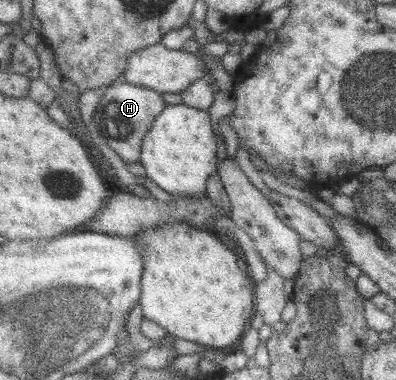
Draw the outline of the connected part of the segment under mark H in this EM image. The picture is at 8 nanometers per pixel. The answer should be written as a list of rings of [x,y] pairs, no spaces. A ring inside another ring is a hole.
[[[124,80],[109,87],[95,112],[95,121],[111,148],[128,163],[140,163],[146,134],[164,113],[164,94]]]

